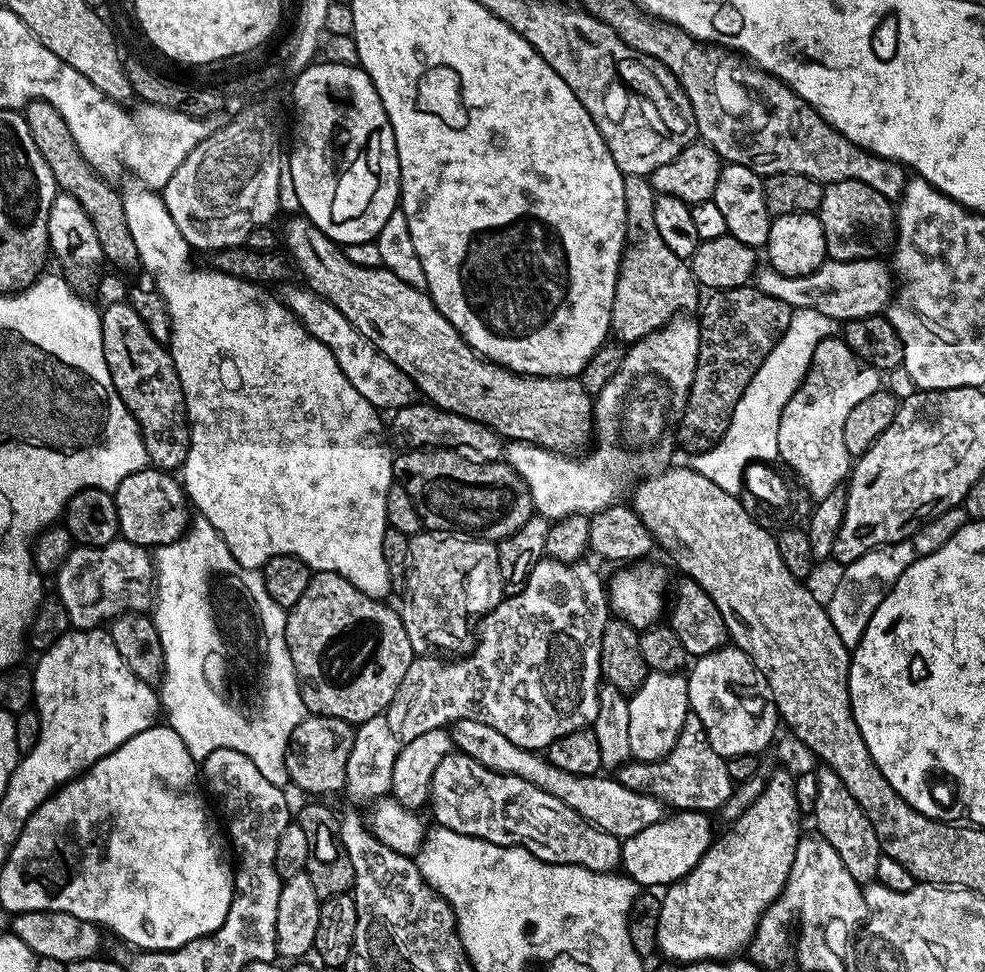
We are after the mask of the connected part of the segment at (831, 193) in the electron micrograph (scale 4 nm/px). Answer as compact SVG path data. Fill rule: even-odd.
M866 182L825 184L818 215L824 227L826 250L833 260L877 259L893 247L896 235L893 201L866 186Z

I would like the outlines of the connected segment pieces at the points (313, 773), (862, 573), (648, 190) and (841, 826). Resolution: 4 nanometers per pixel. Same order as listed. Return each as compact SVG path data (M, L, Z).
M305 715L304 721L294 730L288 743L286 754L286 770L288 779L297 784L304 792L341 792L345 791L348 779L346 778L346 762L350 762L350 750L354 746L356 728L345 720Z
M911 539L899 540L897 544L887 544L881 548L862 554L854 563L847 565L832 592L832 597L826 600L828 617L834 622L834 630L838 630L838 638L847 648L854 649L862 638L874 610L886 598L886 594L902 578L902 574L917 559L916 551L912 549Z
M625 176L624 197L624 252L620 256L620 269L614 290L610 332L621 345L631 346L645 340L676 316L695 313L701 303L702 292L692 276L691 267L685 260L678 258L678 254L673 254L670 246L662 242L662 234L658 234L658 225L654 222L657 195L652 188L651 179L647 176Z
M820 766L815 769L815 773L818 778L818 802L814 819L816 819L816 828L820 831L817 833L823 840L830 842L834 850L838 850L838 858L842 858L842 866L850 870L850 878L854 878L862 886L867 886L875 881L878 874L878 862L882 855L878 834L874 834L874 826L870 818L866 818L854 794L846 790L846 782L842 782L842 778L834 774L834 770Z

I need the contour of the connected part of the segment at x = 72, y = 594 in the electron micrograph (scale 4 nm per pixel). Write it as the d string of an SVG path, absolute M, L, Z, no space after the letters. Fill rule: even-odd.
M117 538L101 548L73 547L65 561L54 575L56 581L55 599L62 602L68 615L68 623L76 630L96 630L100 624L111 622L123 612L147 613L154 603L154 560L149 549L140 548L128 540Z

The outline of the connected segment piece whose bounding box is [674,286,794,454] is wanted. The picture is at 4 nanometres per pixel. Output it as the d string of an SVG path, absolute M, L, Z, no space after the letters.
M755 286L721 288L713 291L699 313L700 345L694 382L674 436L688 454L707 452L726 434L734 410L758 366L774 350L790 326L794 309L778 298L770 297Z

